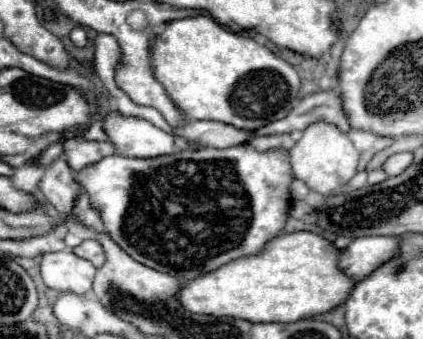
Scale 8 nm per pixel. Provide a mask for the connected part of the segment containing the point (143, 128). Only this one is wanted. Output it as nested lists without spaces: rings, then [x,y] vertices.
[[[109,113],[103,127],[119,155],[147,159],[175,153],[175,137],[145,119]]]

